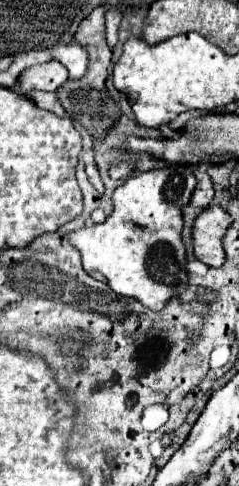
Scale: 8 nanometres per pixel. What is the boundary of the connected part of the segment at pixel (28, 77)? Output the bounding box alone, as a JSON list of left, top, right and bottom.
[19,62,67,94]

